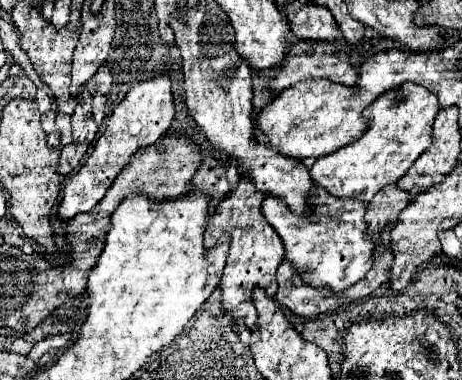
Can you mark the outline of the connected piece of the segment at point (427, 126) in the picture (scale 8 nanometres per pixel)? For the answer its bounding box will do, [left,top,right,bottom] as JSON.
[311,83,439,203]

